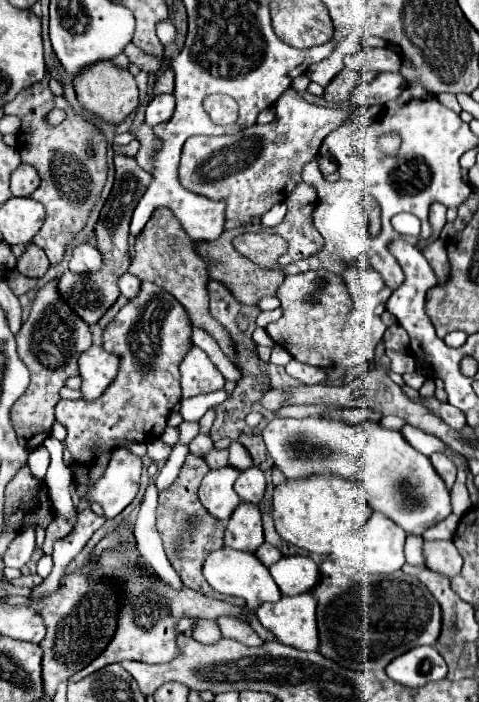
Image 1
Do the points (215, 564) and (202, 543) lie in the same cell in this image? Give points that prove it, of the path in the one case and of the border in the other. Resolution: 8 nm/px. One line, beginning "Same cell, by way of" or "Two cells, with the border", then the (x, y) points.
Two cells, with the border (224, 545), (207, 556), (202, 573), (205, 580), (211, 585), (211, 588), (214, 588), (217, 592), (245, 600), (245, 609)

